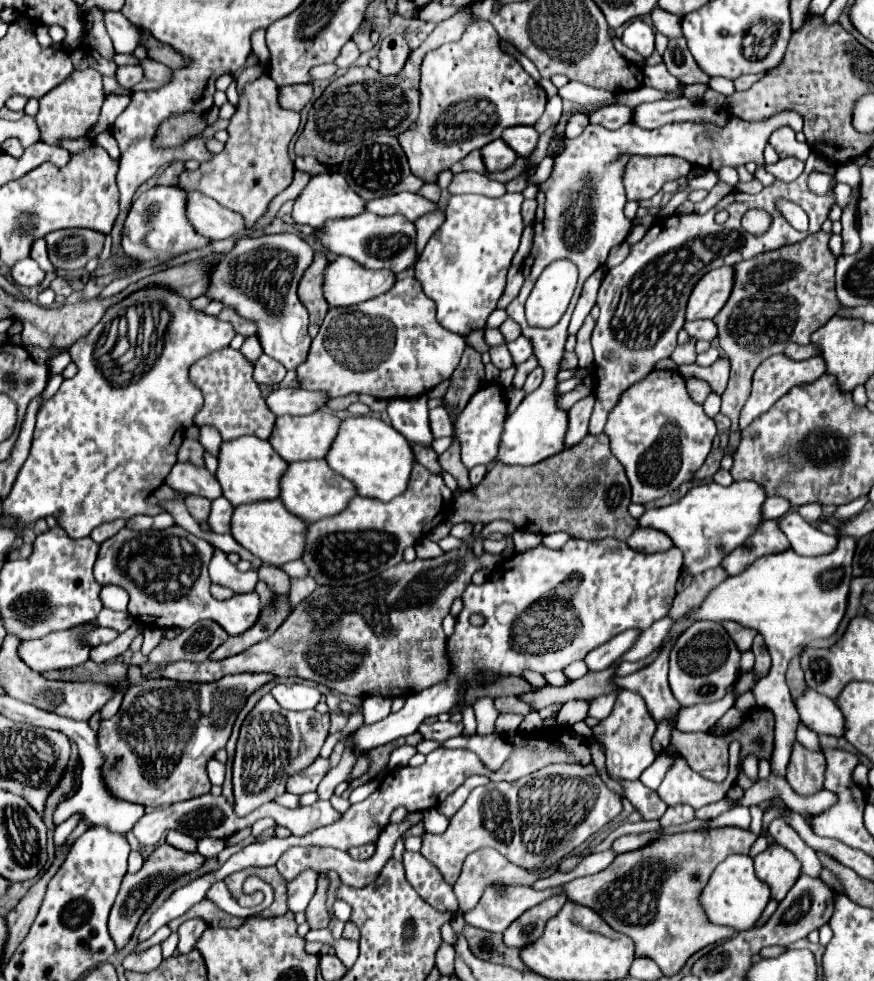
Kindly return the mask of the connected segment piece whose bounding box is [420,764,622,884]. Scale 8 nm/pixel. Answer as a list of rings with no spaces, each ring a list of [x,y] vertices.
[[[550,764],[516,782],[498,782],[476,788],[468,796],[464,808],[460,808],[460,812],[450,818],[450,826],[444,834],[422,836],[420,854],[442,872],[448,884],[454,884],[458,880],[464,858],[486,846],[498,850],[512,864],[536,872],[544,866],[550,868],[558,864],[564,856],[568,856],[574,848],[578,848],[602,826],[606,826],[614,816],[618,816],[622,810],[620,800],[622,798],[610,788],[606,788],[606,784],[600,780],[594,764],[590,764],[588,768],[580,768],[580,764]]]

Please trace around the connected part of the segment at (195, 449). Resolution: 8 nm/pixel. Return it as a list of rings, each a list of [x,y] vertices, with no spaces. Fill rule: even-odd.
[[[186,438],[184,444],[180,446],[178,462],[192,462],[192,464],[196,464],[196,466],[204,466],[202,454],[204,454],[202,444],[200,444],[198,440],[194,440],[194,438]]]

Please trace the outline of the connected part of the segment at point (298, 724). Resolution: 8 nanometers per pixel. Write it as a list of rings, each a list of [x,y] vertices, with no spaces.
[[[266,694],[244,718],[240,728],[240,738],[236,744],[236,756],[232,766],[234,800],[238,802],[236,814],[246,816],[264,802],[274,800],[284,792],[288,776],[300,772],[318,758],[318,752],[328,736],[330,716],[318,714],[316,710],[290,712],[276,704],[276,700]]]

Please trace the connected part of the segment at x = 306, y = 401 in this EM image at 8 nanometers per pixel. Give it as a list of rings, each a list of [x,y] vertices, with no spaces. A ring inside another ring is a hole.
[[[278,388],[266,396],[266,406],[274,412],[274,416],[312,414],[326,402],[328,396],[320,396],[320,392],[308,392],[302,388]]]

